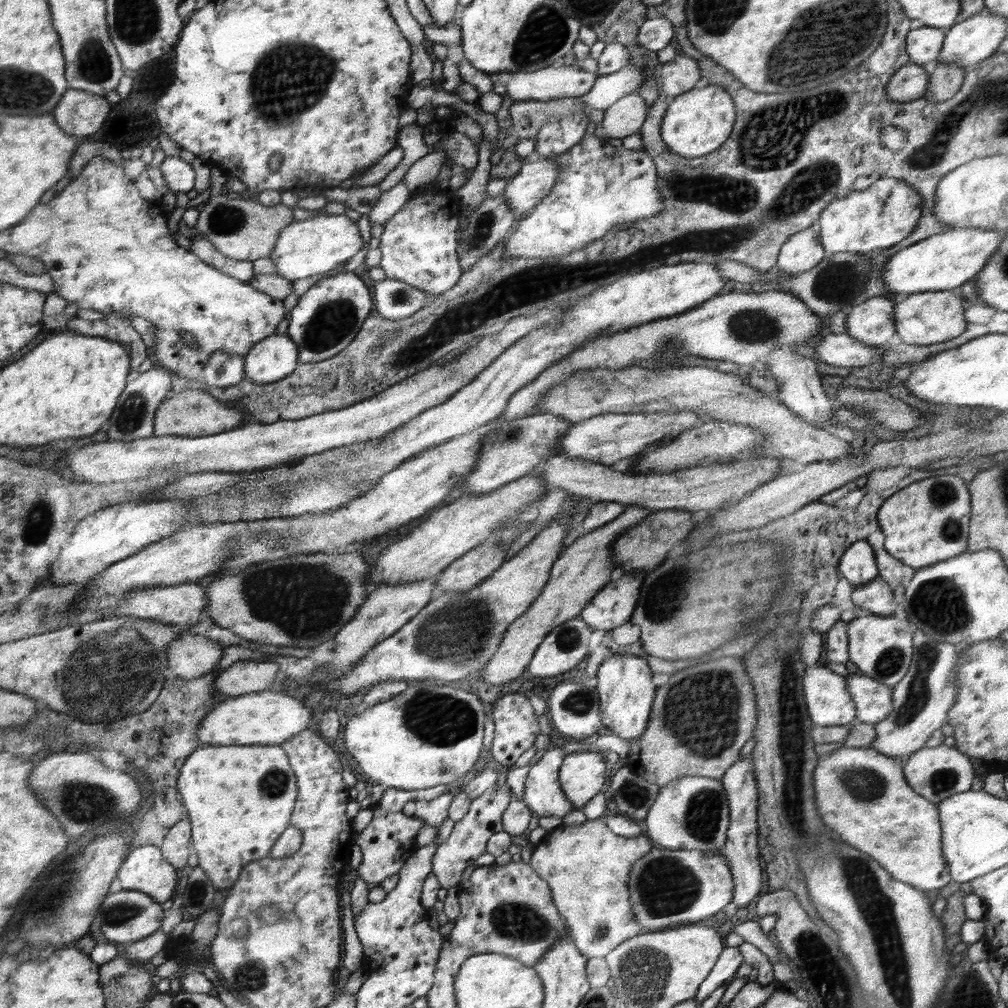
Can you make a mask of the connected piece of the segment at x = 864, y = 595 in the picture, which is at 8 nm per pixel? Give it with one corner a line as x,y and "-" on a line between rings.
876,578
876,581
853,587
850,598
865,612
875,615
892,615
898,603
898,600
893,597
893,589
884,580

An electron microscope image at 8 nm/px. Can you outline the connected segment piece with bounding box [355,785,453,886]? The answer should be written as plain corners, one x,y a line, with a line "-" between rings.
436,785
431,789
402,790
388,787
384,788
382,798
376,806
371,806
374,812
370,824
357,833
356,844
362,853
362,862
355,872
366,884
378,886
387,878
395,876
400,872
412,854
418,849
416,834
424,826
422,819
414,816
407,816
402,812
402,808
407,802
412,800
432,801
441,794
451,790
453,785

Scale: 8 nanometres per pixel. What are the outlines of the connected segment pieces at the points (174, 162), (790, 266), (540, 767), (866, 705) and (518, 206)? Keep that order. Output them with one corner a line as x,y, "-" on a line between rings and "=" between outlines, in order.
166,156
159,167
168,190
172,192
190,192
196,189
197,172
193,163
178,156
=
818,226
797,233
779,250
777,268
785,273
799,273
814,269
823,261
825,248
818,234
=
556,748
547,751
540,760
528,768
524,783
523,801
538,817
557,816
563,818
575,810
559,782
559,770
563,766
564,753
=
857,673
847,676
847,686
858,708
856,721
876,724
892,714
894,688
=
537,157
523,163
516,175
507,182
504,194
517,216
530,212
550,194
559,179
558,163
553,158

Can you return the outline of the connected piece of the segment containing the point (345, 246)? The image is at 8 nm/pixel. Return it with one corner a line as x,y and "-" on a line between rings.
344,213
340,215
322,214
316,218
295,221
282,231
277,240
276,249
270,258
276,266
276,273
288,280
295,281
299,278
308,278
314,274
328,272
336,266
342,266
354,254
362,250
364,242
356,222

